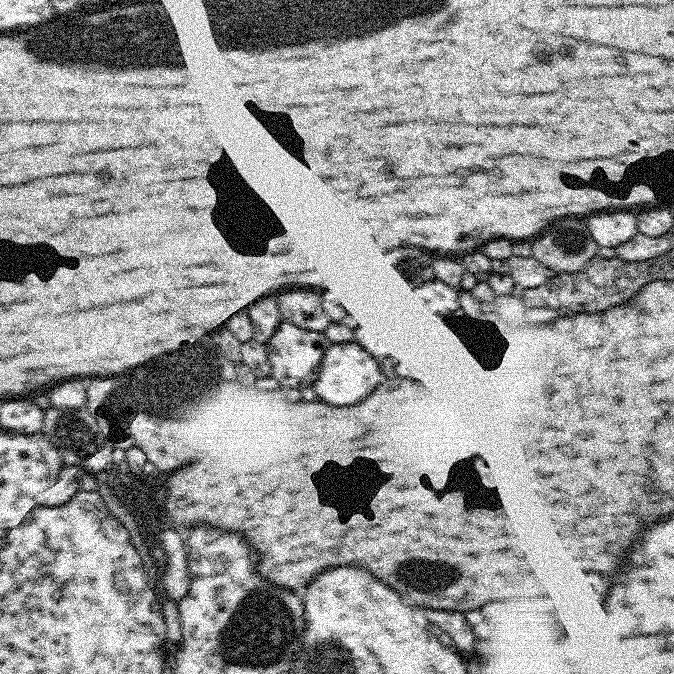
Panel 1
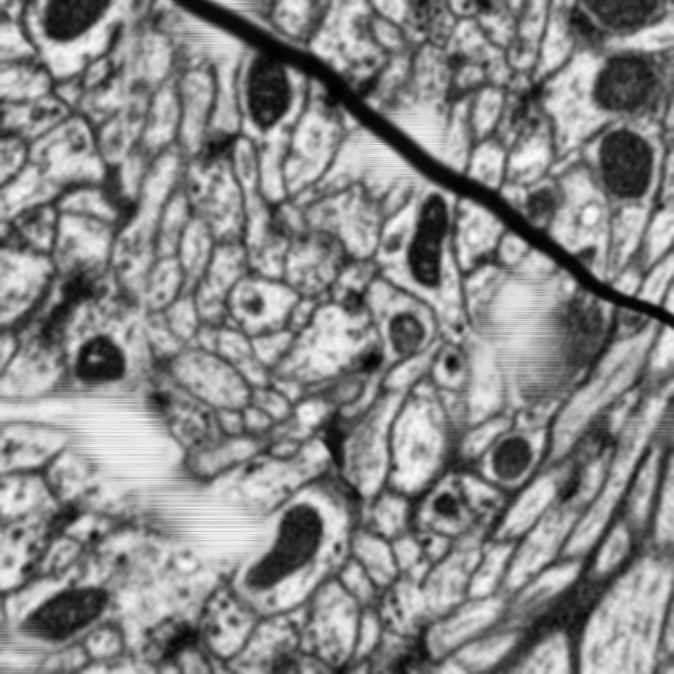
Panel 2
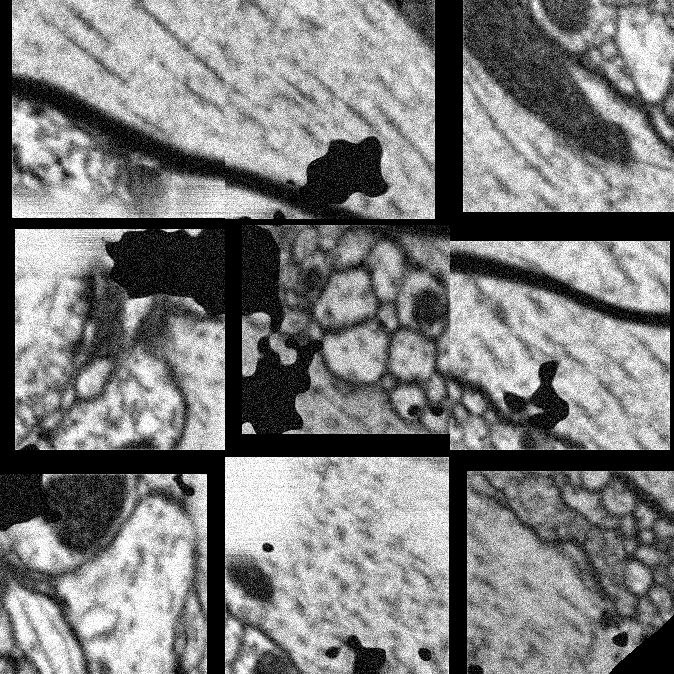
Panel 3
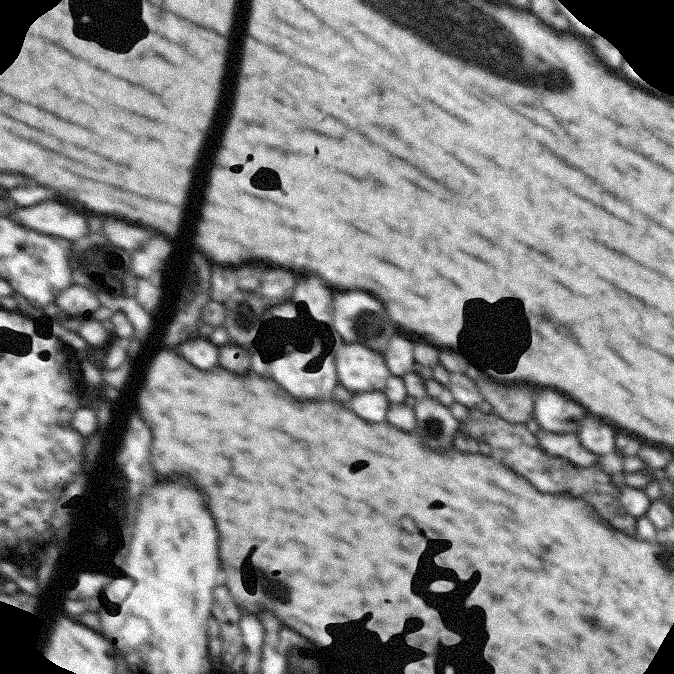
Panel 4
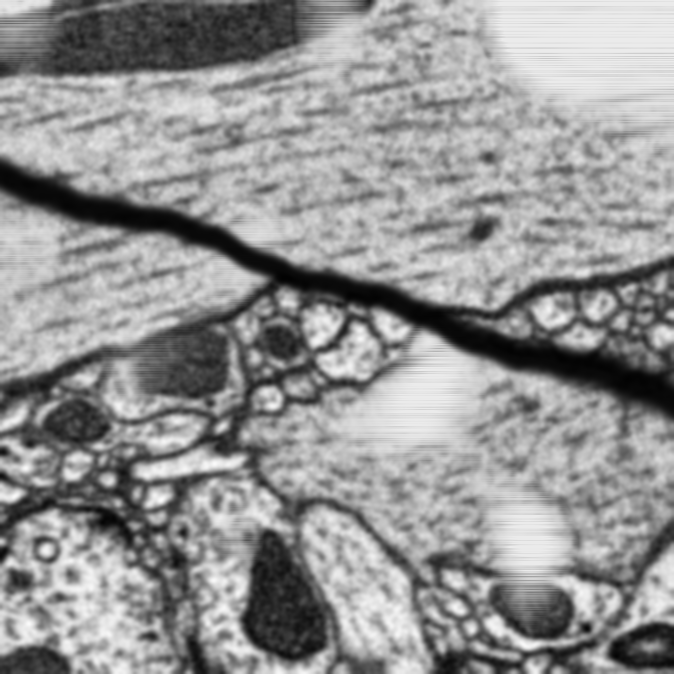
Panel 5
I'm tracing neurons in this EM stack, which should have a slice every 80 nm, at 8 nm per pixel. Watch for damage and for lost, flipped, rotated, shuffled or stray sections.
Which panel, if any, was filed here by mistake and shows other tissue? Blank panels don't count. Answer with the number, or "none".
2

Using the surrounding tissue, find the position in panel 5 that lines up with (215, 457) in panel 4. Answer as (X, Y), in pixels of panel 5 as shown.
(334, 483)

